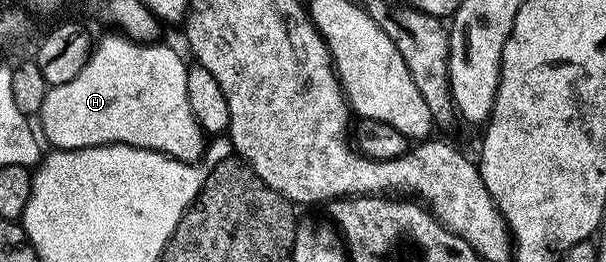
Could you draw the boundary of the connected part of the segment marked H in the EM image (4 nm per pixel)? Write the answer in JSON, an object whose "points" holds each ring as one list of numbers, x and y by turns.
{"points":[[115,33,108,39,100,38,97,46,91,53,91,60,85,65,85,69,81,73,81,77,73,77,73,81,69,81,69,85,61,85,60,87,50,88,48,96,45,97,45,103,41,114,43,121,43,131,41,127,41,135,44,140,47,139,52,143,52,148,61,151,80,151,81,149,89,149,90,147,140,147,143,151,156,151,162,155,168,155,171,159,176,159,182,163,198,164,199,158,204,158,205,147,203,151,203,139,205,133,201,129,201,125,197,121,197,117,193,115,193,109,189,103,189,89,187,88,187,72,188,64,183,64,183,59,171,47,159,47,160,45,148,45,145,43,137,43,134,39,127,38,122,33]]}

